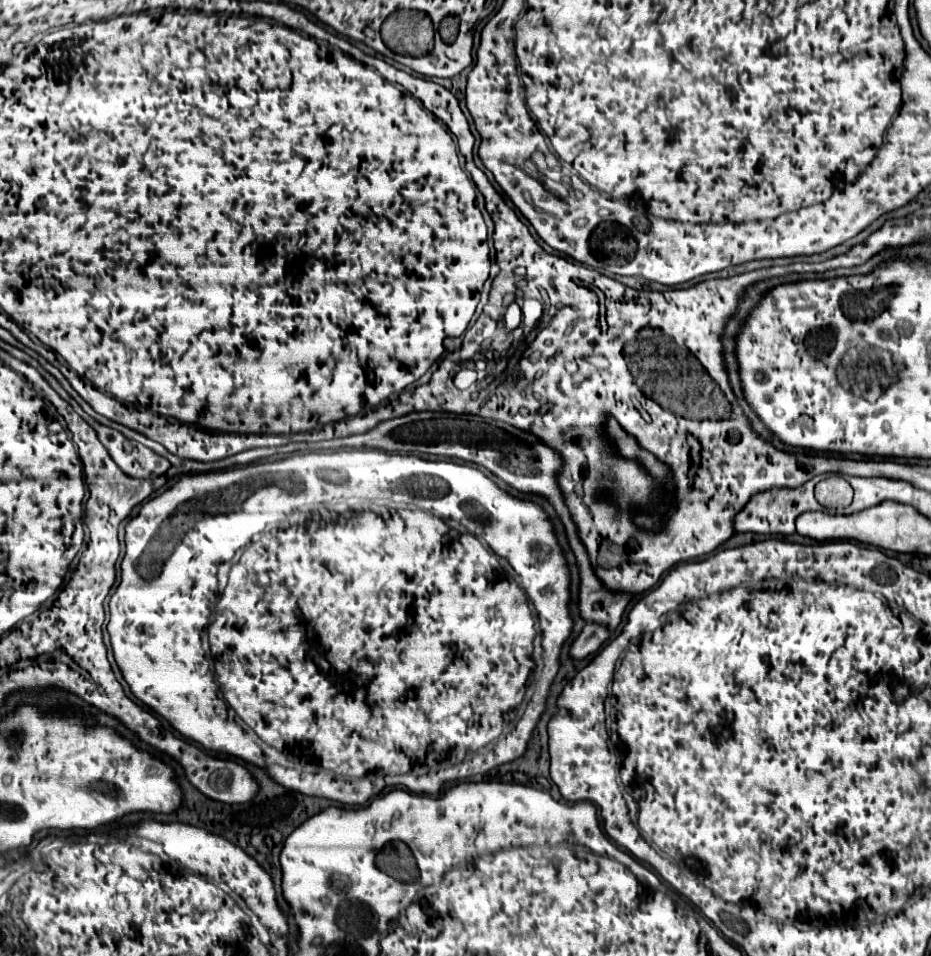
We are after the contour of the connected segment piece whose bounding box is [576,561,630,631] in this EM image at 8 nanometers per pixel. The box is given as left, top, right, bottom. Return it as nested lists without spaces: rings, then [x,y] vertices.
[[[576,561],[576,569],[580,577],[580,585],[578,585],[580,617],[586,623],[604,625],[608,631],[614,631],[630,601],[630,595],[622,595],[622,593],[616,595],[606,591],[602,583],[596,579],[596,575],[592,575],[592,569],[586,561],[584,567],[578,565]]]

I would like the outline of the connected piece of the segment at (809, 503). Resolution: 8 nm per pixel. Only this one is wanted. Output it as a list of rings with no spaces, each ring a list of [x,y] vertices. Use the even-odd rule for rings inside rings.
[[[818,477],[810,479],[808,483],[804,483],[804,487],[798,487],[796,491],[766,491],[764,495],[756,495],[756,499],[750,499],[748,507],[744,507],[744,511],[740,511],[740,515],[736,517],[736,531],[738,533],[752,531],[752,533],[766,533],[766,535],[794,533],[794,521],[798,519],[798,515],[806,511],[820,511],[820,503],[814,499],[816,483]]]

